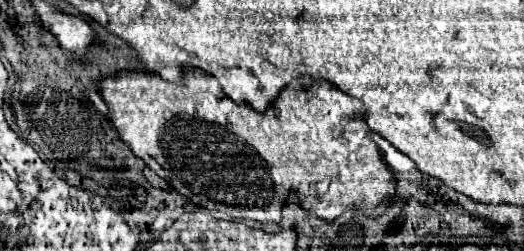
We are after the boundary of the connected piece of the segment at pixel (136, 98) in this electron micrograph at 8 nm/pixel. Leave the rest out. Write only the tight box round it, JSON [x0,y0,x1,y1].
[101,68,397,222]

